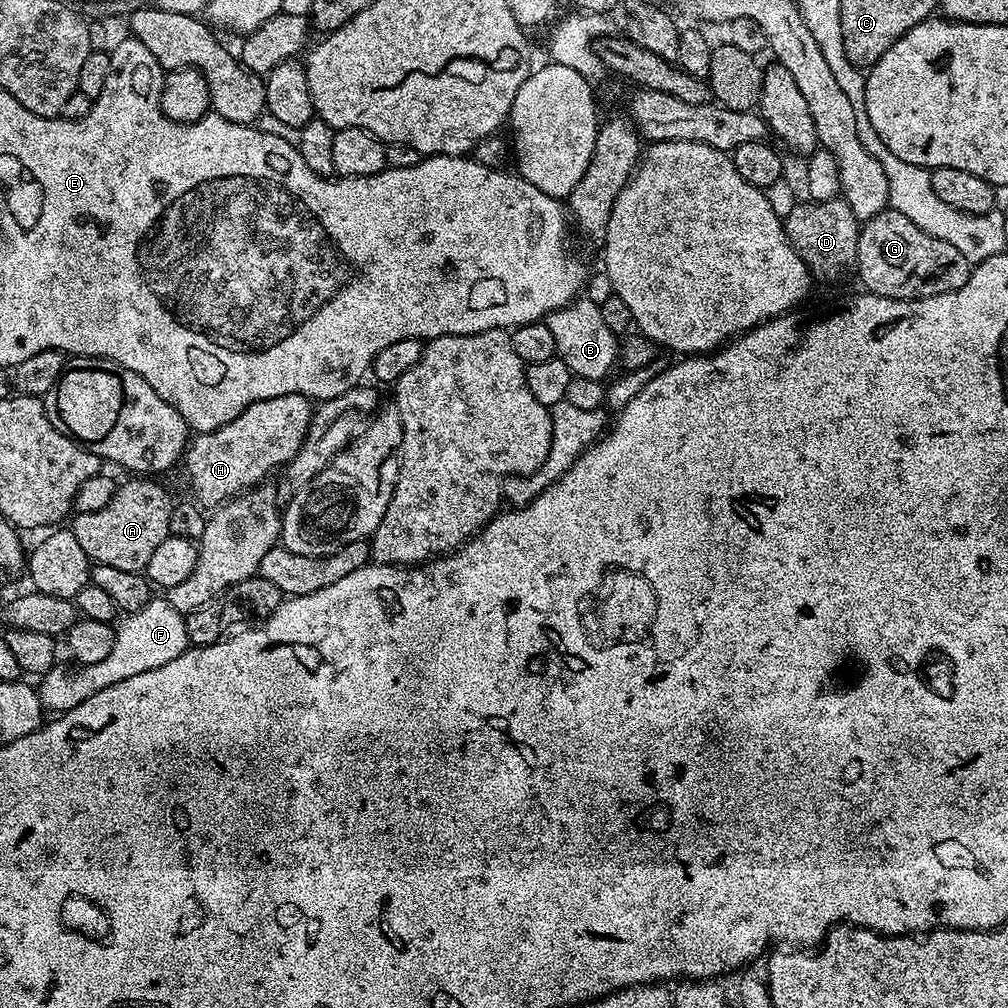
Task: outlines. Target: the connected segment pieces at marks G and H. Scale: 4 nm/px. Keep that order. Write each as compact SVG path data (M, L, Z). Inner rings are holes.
M893 208L874 214L863 221L858 238L855 275L865 284L873 296L885 296L895 300L917 300L930 298L934 294L946 294L966 286L973 265L950 242L918 230L906 214Z
M282 394L278 398L266 398L246 406L238 418L226 422L226 426L218 426L213 432L202 432L191 437L190 443L182 457L182 469L188 475L188 484L201 505L219 506L226 500L247 492L269 479L268 475L277 468L283 469L298 454L302 442L308 433L314 411L313 401L307 396L298 394Z

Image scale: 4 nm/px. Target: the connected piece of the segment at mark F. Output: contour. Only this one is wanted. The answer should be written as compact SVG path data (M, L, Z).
M153 598L146 607L137 612L127 613L115 625L116 637L110 654L102 658L102 662L82 664L73 667L73 672L63 672L60 666L52 668L39 681L40 705L45 713L59 714L74 710L86 698L98 694L98 690L106 690L106 686L114 686L114 682L123 682L126 678L134 678L134 674L146 674L146 670L158 670L158 666L166 666L166 662L174 662L178 654L190 647L186 634L185 613L174 610L166 598Z

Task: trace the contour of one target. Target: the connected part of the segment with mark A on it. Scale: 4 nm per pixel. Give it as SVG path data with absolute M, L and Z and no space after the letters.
M128 478L117 487L114 498L97 512L76 512L70 520L70 531L86 550L92 564L115 566L118 570L143 573L154 550L170 535L170 514L174 500L152 478Z

